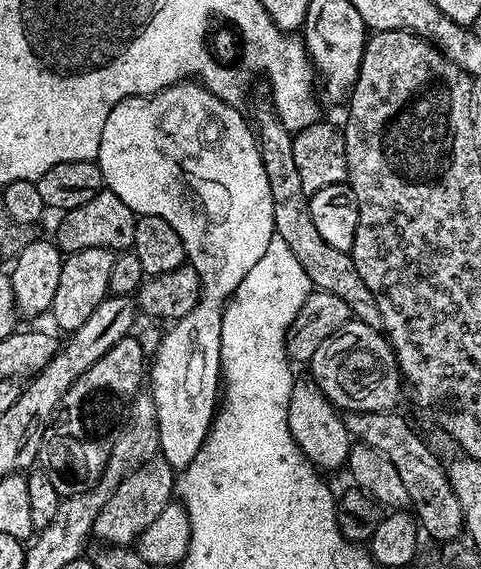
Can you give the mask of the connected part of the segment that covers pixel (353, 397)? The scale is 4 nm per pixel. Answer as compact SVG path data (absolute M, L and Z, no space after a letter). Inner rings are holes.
M352 320L340 333L325 339L317 351L313 351L309 362L310 380L318 385L327 400L340 411L347 413L376 413L377 411L391 411L396 408L399 401L399 385L401 374L399 362L395 360L395 350L390 340L380 330L369 327L363 321Z

